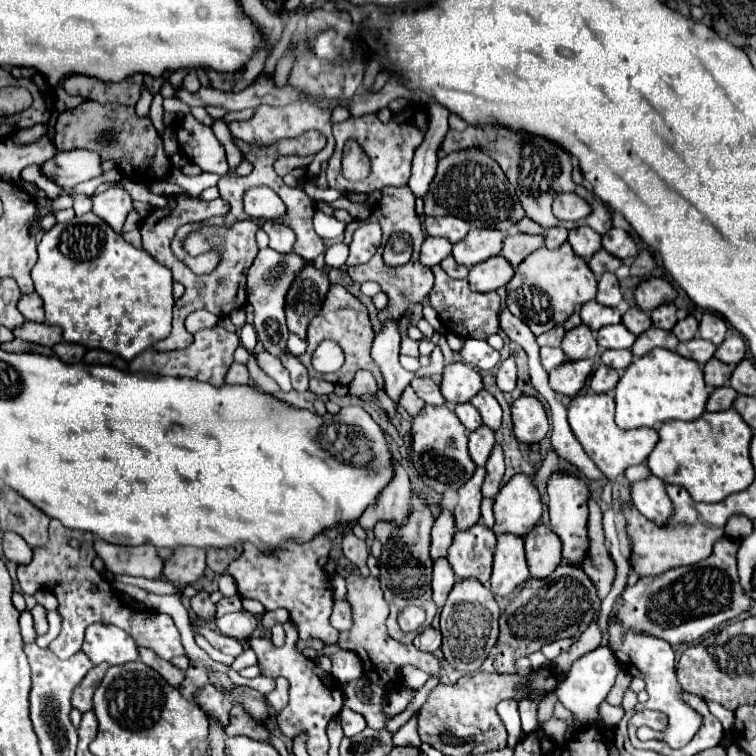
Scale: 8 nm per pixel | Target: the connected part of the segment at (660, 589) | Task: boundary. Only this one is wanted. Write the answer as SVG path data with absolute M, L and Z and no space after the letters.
M721 537L721 541L715 543L713 553L705 561L689 565L689 567L669 569L661 575L641 577L637 581L637 585L627 586L624 590L621 611L617 611L617 621L623 625L623 629L631 629L635 633L649 633L653 637L661 637L663 641L667 641L671 645L679 645L679 643L691 643L691 641L699 639L701 635L713 631L717 625L749 611L749 607L753 605L753 599L741 589L741 583L737 577L735 555L737 555L739 545L741 545L739 539Z

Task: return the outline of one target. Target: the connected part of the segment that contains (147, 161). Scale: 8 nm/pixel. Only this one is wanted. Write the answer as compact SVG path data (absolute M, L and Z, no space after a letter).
M83 101L81 105L63 111L55 125L53 143L59 151L71 151L71 149L97 151L103 161L115 161L117 169L127 179L133 179L143 185L163 181L165 177L169 177L169 171L173 169L151 119L139 117L135 109L127 105L111 105L111 103L101 105L95 101Z

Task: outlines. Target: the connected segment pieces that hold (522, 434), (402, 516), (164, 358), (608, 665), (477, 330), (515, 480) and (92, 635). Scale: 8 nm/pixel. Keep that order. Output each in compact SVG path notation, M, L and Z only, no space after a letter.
M519 397L513 405L513 433L527 445L539 443L547 435L547 415L543 405L535 397Z
M395 463L395 465L397 465L397 469L395 469L393 481L383 489L377 503L373 507L369 507L359 519L359 525L365 531L373 531L379 521L397 523L401 527L411 513L409 477L399 463Z
M221 325L201 329L195 333L195 341L177 351L169 353L157 353L155 349L147 349L145 353L137 355L133 361L129 361L129 371L147 371L147 373L157 373L157 375L171 375L171 377L191 377L197 381L207 381L215 387L225 383L225 373L229 365L233 363L233 351L239 345L239 337L235 333L225 331Z
M599 647L599 649L595 649L593 653L587 653L585 657L577 659L577 661L571 665L569 673L565 675L565 679L563 679L561 685L557 687L555 695L557 695L557 699L573 713L573 717L575 717L573 725L575 725L575 729L585 727L585 725L595 725L597 729L601 729L601 733L603 733L605 737L609 735L609 727L605 725L605 721L603 721L601 715L599 715L599 705L601 705L601 703L605 701L605 697L609 695L609 691L611 691L611 687L613 687L615 677L617 677L619 671L621 671L621 665L619 665L615 653L613 653L609 647Z
M439 265L431 267L435 275L435 287L429 293L429 303L439 313L439 319L443 327L459 337L475 337L475 339L487 339L489 335L499 333L499 295L495 291L491 293L475 293L469 289L467 281L455 281L449 275L443 273Z
M515 475L499 491L493 505L495 525L493 533L513 533L525 537L539 521L543 513L541 497L537 487L527 475Z
M93 623L87 627L83 651L93 663L125 665L139 659L139 647L129 633L115 625Z

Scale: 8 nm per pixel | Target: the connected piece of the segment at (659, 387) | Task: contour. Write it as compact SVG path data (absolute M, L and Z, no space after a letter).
M653 349L645 357L633 359L633 363L623 371L615 389L615 423L621 429L657 429L661 423L669 419L693 421L705 411L707 397L709 389L703 381L703 371L695 361L689 361L677 355L675 351Z

